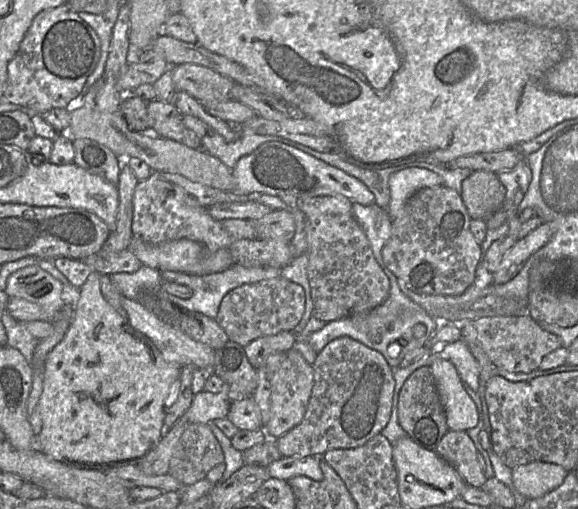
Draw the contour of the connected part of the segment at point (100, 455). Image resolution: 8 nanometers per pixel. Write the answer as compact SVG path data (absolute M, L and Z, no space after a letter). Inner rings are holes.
M92 271L80 288L79 299L76 303L73 319L64 338L48 354L44 364L43 391L39 399L39 410L42 418L42 428L37 435L38 448L44 454L78 469L112 469L126 465L139 464L162 439L165 400L170 393L173 383L181 373L181 366L167 362L152 343L141 332L135 330L104 298L101 292L100 274Z

